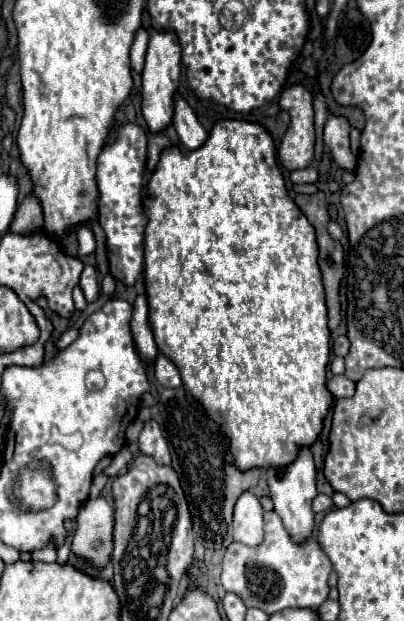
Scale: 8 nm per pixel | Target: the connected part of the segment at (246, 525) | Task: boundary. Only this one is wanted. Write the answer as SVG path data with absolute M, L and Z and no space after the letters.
M245 491L235 505L233 537L249 547L259 545L263 539L263 507L251 491Z

